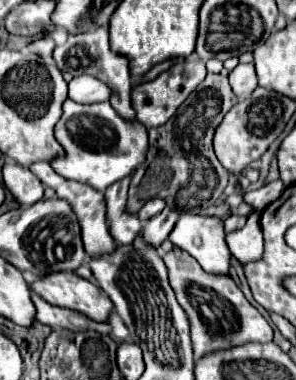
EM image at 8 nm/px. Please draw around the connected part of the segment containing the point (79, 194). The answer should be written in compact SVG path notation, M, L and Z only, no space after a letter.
M43 161L37 163L37 165L31 165L29 167L37 177L39 181L45 185L45 187L53 187L57 197L59 199L65 199L73 213L77 215L79 219L79 225L81 225L81 237L83 237L83 245L85 245L85 251L87 255L91 257L101 257L101 255L111 255L115 249L117 249L117 243L115 239L111 237L109 233L109 227L107 227L107 221L105 221L105 197L101 191L85 185L85 183L77 183L77 181L67 181L63 177L59 177L59 173L51 167L51 165L45 165Z

